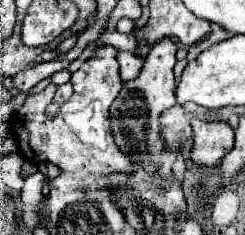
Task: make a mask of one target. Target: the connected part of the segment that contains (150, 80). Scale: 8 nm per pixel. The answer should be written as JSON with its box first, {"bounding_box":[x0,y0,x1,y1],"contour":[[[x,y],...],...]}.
{"bounding_box":[110,37,176,167],"contour":[[[166,37],[158,43],[154,43],[146,61],[144,61],[140,75],[134,81],[124,83],[120,95],[116,97],[116,101],[110,107],[112,135],[116,139],[116,145],[120,147],[120,151],[124,151],[130,157],[130,161],[134,165],[140,165],[140,167],[156,165],[160,153],[166,151],[164,139],[160,135],[162,125],[158,119],[160,119],[162,111],[176,105],[176,97],[174,97],[176,57],[174,55],[176,55],[176,43],[172,39]]]}

